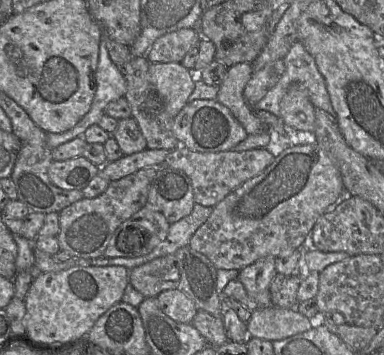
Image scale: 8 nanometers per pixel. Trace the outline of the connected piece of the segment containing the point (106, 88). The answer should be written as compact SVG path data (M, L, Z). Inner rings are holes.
M103 36L94 78L96 90L90 110L73 128L62 133L47 134L47 145L51 150L76 137L82 137L88 127L97 124L105 115L104 110L108 103L124 97L126 94L126 80L111 60Z

